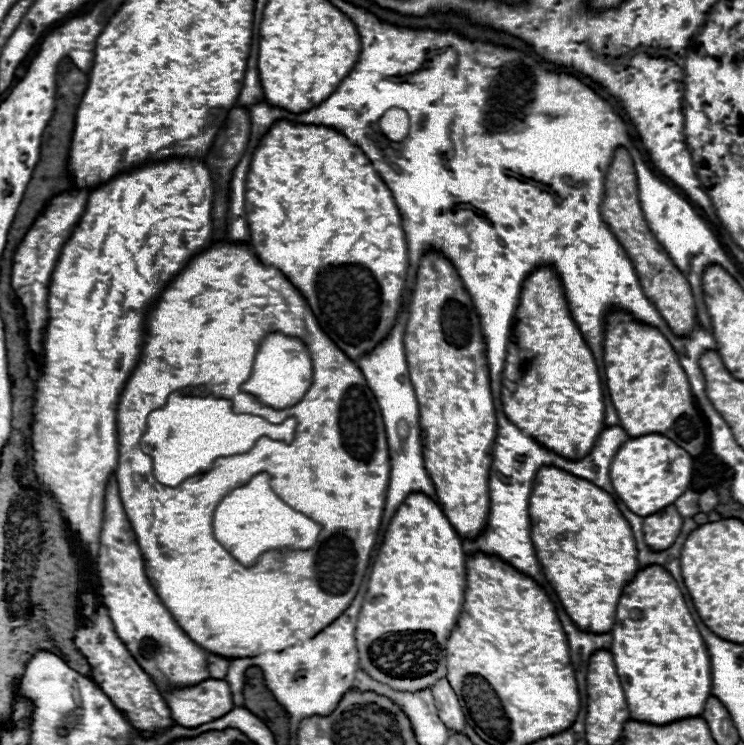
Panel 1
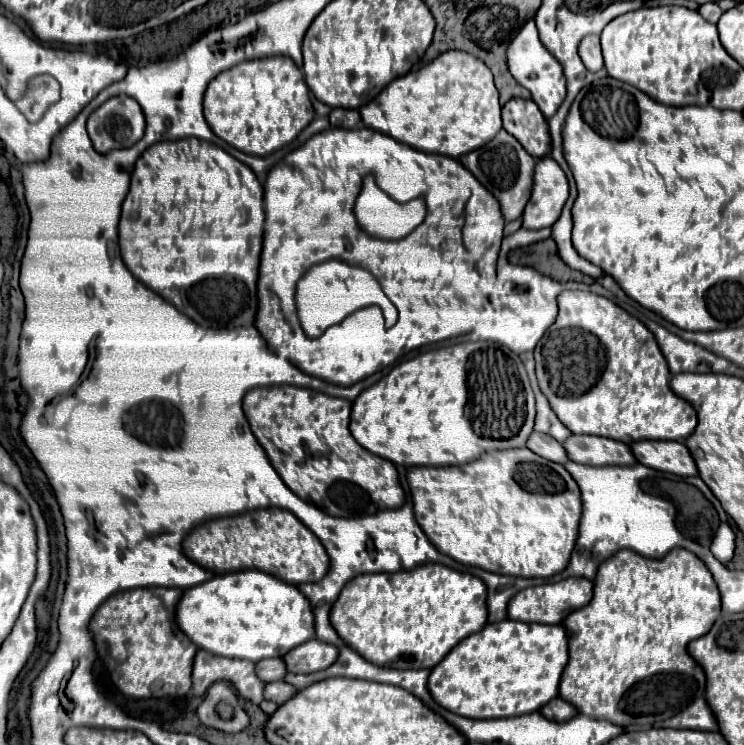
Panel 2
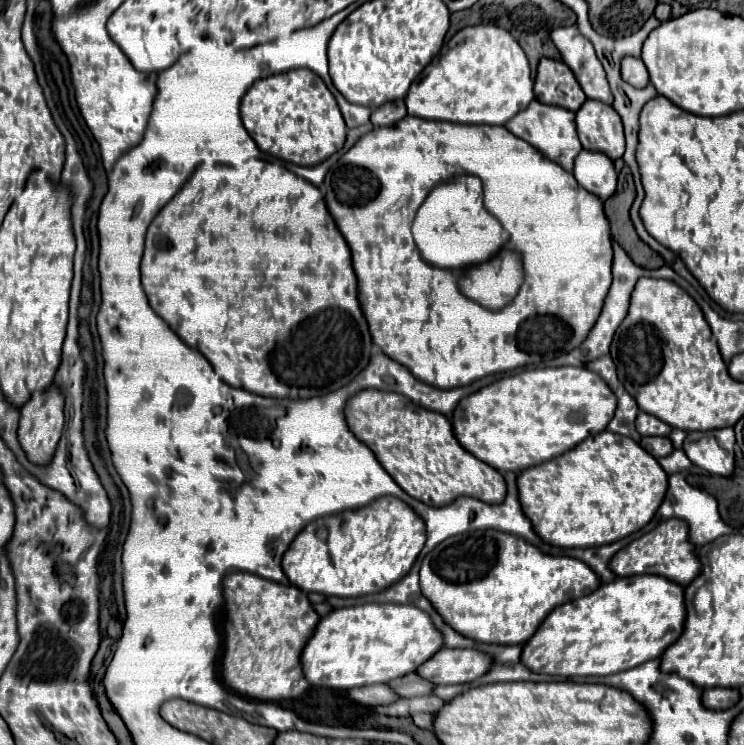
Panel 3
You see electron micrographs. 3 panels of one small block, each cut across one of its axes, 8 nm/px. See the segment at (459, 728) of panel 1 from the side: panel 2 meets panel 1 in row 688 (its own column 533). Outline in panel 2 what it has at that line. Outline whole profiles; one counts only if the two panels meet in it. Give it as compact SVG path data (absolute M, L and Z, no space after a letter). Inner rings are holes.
M532 432L528 442L526 442L526 446L532 448L538 456L544 456L546 460L554 460L554 462L560 462L560 464L564 464L568 460L566 452L562 450L562 444L556 442L552 436Z

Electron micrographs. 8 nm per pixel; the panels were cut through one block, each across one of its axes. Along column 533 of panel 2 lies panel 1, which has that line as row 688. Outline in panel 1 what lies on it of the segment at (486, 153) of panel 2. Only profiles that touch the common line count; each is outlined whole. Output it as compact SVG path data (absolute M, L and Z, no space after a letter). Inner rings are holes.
M114 476L108 484L104 500L104 522L98 558L102 596L108 608L108 616L112 618L114 630L128 648L128 652L132 652L132 658L140 664L140 668L144 668L144 672L152 676L154 684L160 688L160 694L166 694L172 688L184 688L184 684L200 684L200 680L208 680L210 672L206 652L196 646L184 634L184 630L180 630L180 626L176 626L172 614L162 604L144 574L144 560L136 544L134 530L122 508L118 482Z

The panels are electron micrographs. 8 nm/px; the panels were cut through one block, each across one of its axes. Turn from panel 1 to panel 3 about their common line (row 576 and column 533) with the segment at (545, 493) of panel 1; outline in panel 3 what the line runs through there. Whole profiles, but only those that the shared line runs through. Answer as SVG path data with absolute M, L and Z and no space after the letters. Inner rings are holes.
M500 530L452 536L430 550L420 566L420 588L444 622L458 634L488 644L524 644L556 604L576 600L598 586L598 576L584 562L542 554L526 540Z

